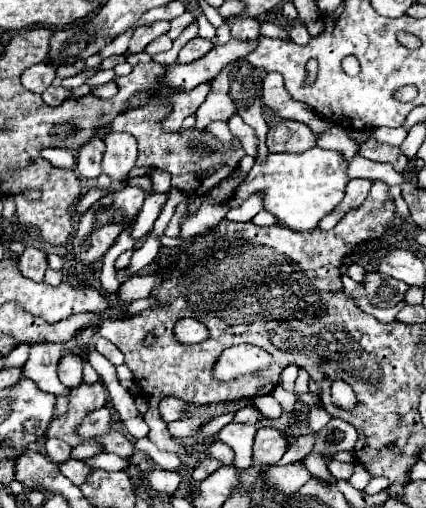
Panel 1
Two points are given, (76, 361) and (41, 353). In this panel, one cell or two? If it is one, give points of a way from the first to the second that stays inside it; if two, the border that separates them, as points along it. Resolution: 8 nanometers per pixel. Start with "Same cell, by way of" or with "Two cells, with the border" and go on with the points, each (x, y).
Two cells, with the border (68, 351), (59, 361), (57, 377), (60, 379), (61, 385), (69, 389)

